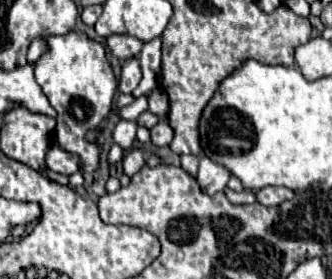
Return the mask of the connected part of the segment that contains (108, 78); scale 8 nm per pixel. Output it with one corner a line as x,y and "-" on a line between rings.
69,32
65,36
49,34
45,36
47,50
35,64
35,78
49,98
51,106
57,110
57,144
81,158
81,168
93,172
99,164
99,146
97,142
85,142
81,134
85,130
97,130
107,118
113,106
113,96
117,90
117,80
107,60
105,46
97,40
91,40
83,32

